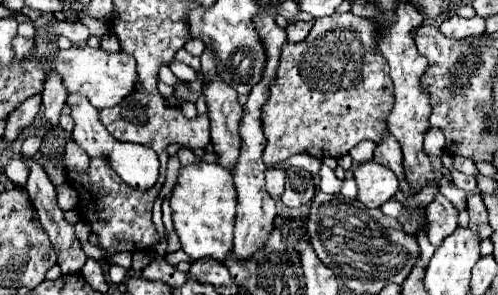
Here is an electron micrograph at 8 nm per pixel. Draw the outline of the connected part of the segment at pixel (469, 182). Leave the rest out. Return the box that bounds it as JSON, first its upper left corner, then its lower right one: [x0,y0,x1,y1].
[451,169,477,191]

